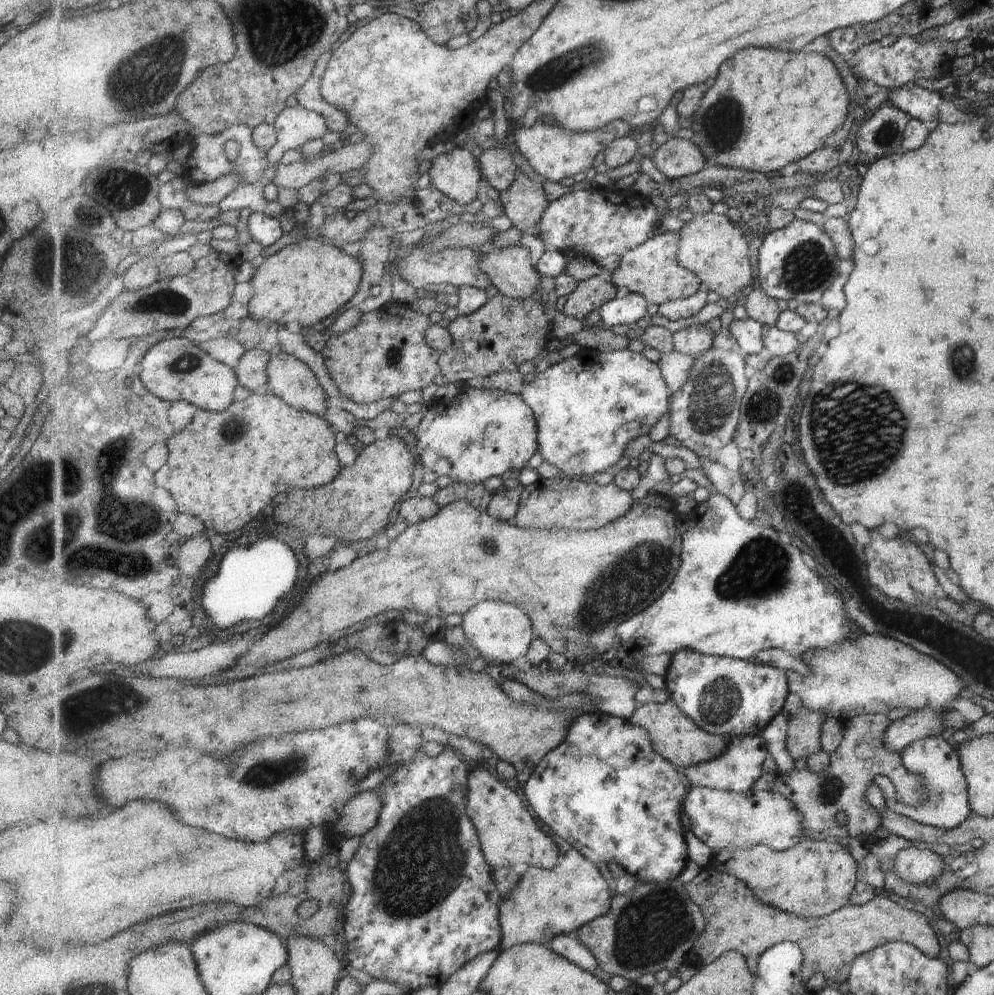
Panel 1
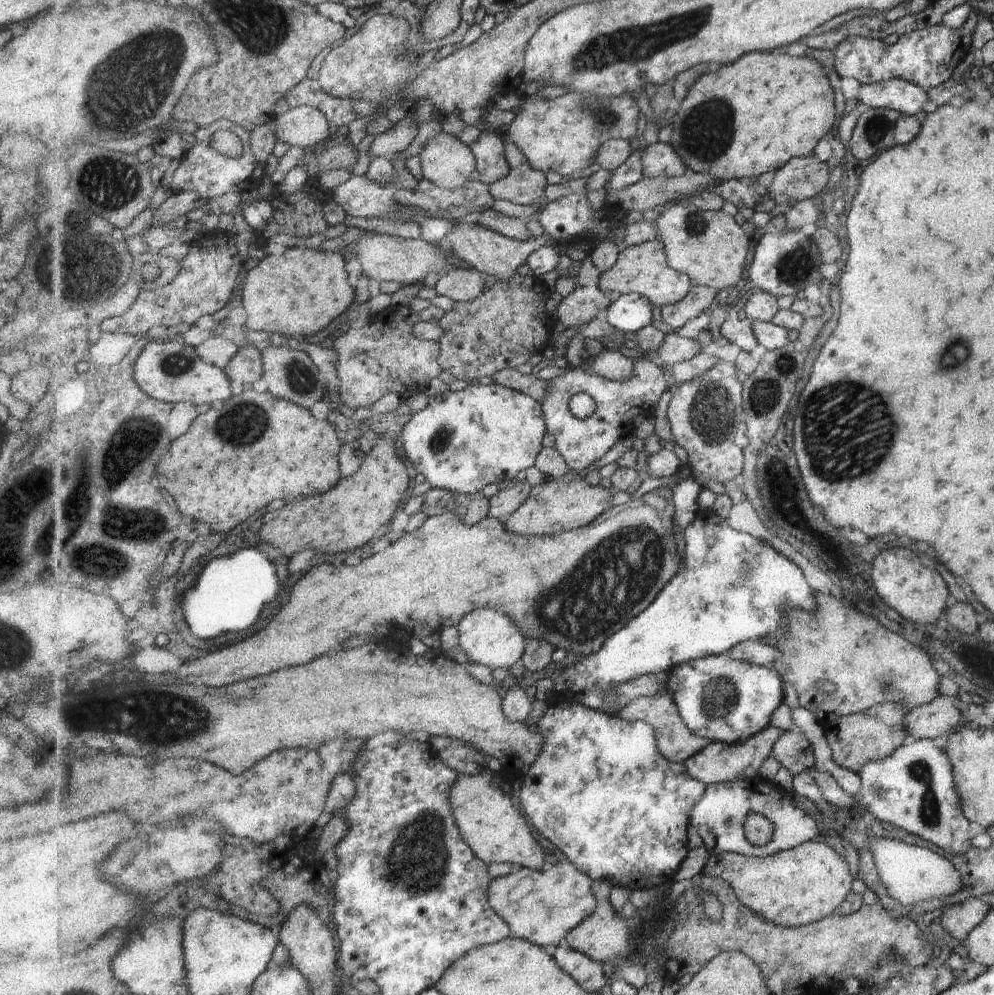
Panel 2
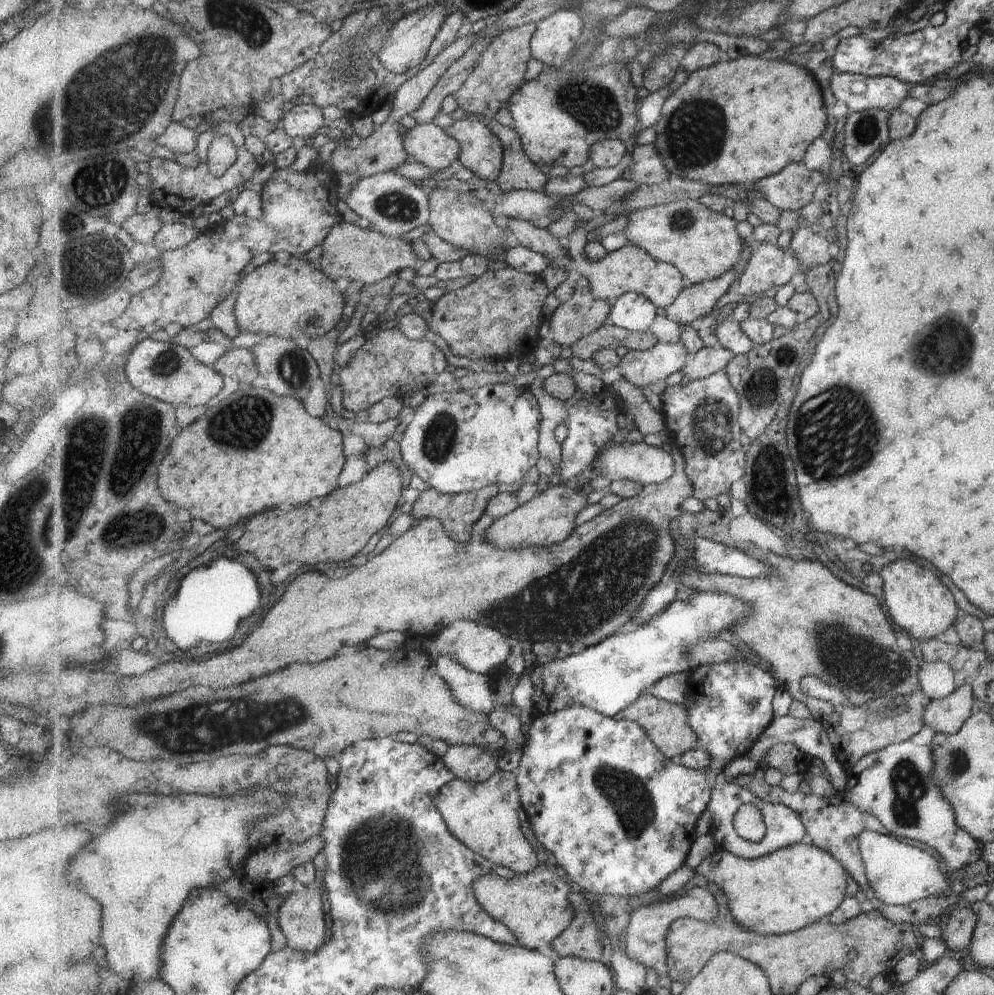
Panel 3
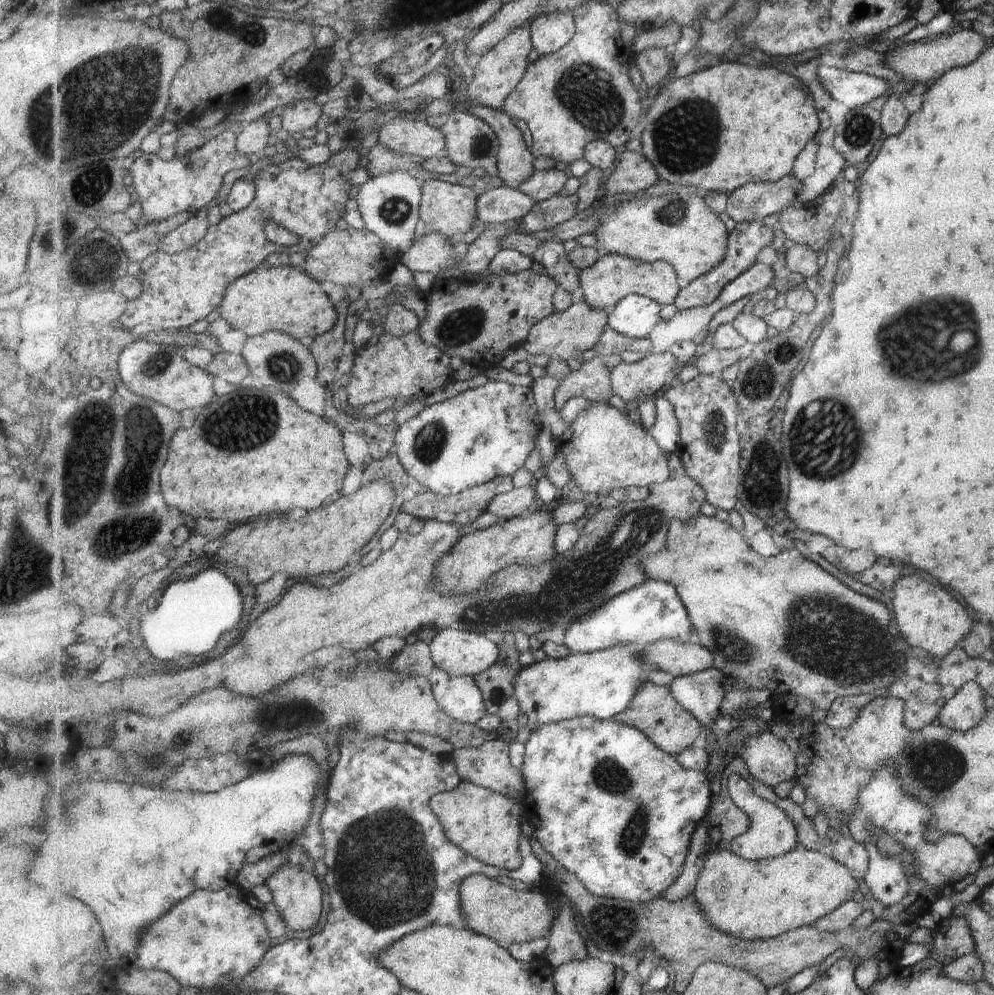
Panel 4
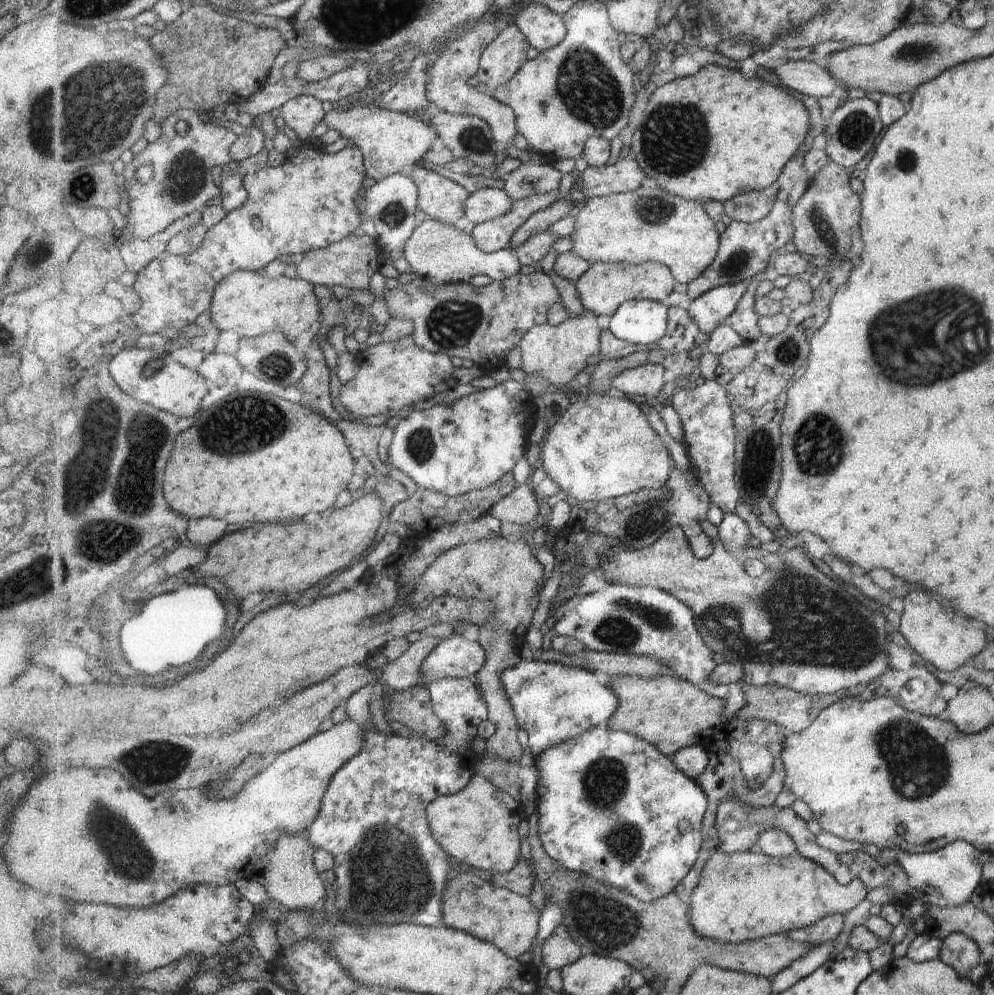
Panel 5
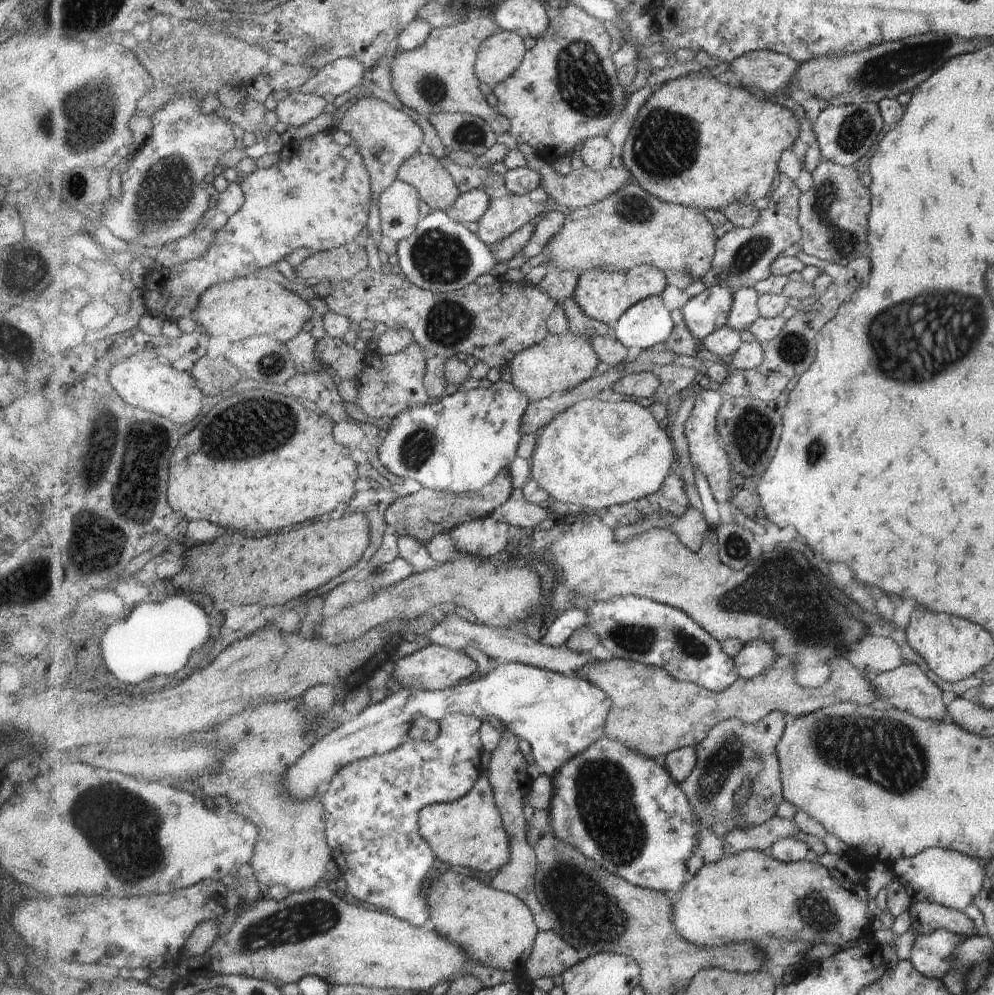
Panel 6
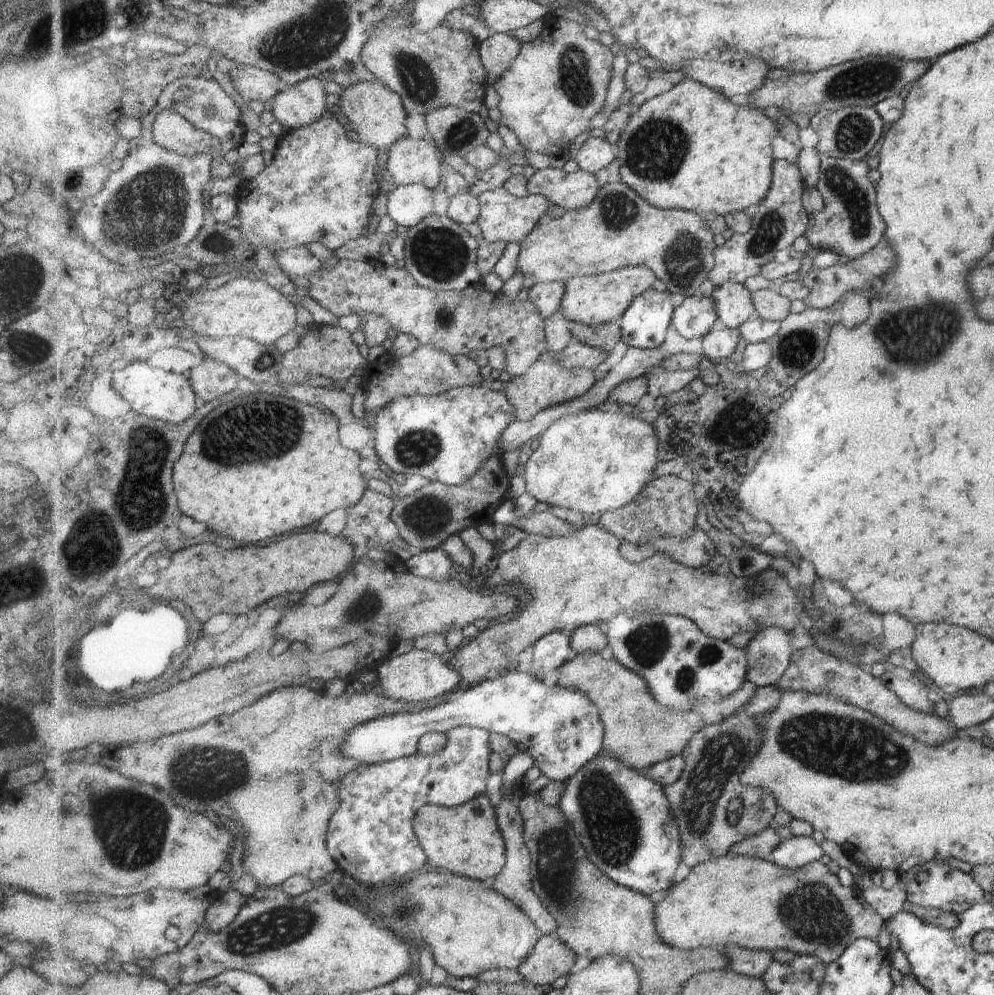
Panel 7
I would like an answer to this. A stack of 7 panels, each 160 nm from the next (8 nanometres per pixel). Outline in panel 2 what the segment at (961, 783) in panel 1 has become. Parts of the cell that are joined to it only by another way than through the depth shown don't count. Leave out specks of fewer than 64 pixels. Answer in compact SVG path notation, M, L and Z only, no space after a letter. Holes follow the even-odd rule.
M931 739L905 740L892 753L863 765L857 776L860 778L860 787L849 796L873 818L933 843L952 855L961 855L971 847L970 839L974 830L963 816L949 759L931 743Z

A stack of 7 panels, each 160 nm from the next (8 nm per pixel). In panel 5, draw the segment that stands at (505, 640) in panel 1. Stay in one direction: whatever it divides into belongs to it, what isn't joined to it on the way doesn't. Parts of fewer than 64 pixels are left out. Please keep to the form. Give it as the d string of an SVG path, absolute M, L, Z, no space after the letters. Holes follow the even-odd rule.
M451 634L425 657L421 672L425 684L447 677L462 679L479 674L486 662L486 650L478 641L470 642L462 635Z

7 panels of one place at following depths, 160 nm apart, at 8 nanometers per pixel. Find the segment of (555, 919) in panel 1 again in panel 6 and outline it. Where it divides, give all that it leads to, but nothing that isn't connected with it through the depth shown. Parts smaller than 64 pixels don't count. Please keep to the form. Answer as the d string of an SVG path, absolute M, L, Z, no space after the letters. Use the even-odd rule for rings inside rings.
M439 869L427 895L431 910L430 926L465 948L467 954L491 969L515 972L525 968L534 950L539 931L534 912L521 898L496 890L481 880Z

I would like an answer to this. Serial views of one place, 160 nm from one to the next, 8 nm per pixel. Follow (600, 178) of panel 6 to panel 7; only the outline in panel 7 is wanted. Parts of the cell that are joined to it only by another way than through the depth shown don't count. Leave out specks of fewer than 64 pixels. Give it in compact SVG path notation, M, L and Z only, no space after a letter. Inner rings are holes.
M581 168L574 173L563 169L539 169L528 179L528 189L531 195L543 195L551 205L567 211L577 210L596 199L600 187L593 175Z

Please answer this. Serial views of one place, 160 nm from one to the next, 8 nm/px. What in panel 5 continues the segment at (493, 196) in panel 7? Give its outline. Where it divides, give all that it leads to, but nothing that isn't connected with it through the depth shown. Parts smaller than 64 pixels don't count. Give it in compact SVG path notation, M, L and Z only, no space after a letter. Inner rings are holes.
M559 190L516 200L511 210L500 216L476 225L471 233L475 244L485 252L492 253L509 249L513 235L537 212L555 204L563 196Z

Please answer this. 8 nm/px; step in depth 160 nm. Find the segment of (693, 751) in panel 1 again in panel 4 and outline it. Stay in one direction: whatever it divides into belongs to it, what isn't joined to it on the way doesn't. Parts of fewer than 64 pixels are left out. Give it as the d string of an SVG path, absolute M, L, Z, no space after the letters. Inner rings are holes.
M645 681L639 685L638 693L635 693L629 708L612 719L643 731L647 738L672 757L690 749L695 744L695 740L701 736L702 724L690 710L679 702L671 687L651 681Z

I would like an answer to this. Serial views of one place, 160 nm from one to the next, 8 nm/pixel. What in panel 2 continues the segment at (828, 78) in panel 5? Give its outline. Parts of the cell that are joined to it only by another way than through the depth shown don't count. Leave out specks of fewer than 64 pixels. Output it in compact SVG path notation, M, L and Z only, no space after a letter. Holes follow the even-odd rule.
M903 79L859 85L854 98L858 104L865 104L871 109L889 109L913 116L928 100L922 88Z

